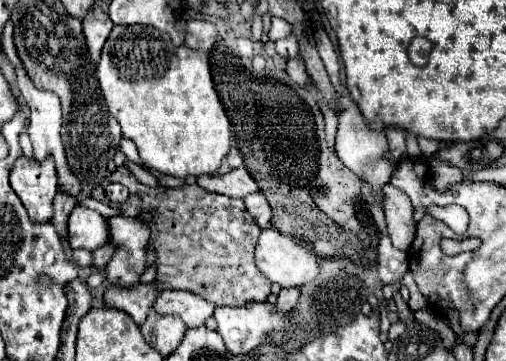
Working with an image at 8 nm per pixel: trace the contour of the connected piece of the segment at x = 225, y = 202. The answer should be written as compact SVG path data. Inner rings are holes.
M118 168L94 190L94 198L104 202L104 184L128 184L128 200L120 204L122 216L142 218L150 224L152 238L148 246L156 250L156 284L160 290L192 290L216 306L244 306L246 302L264 302L272 282L260 274L254 264L254 248L260 228L244 210L244 202L206 192L198 184L182 188L150 188L136 180L126 168Z

